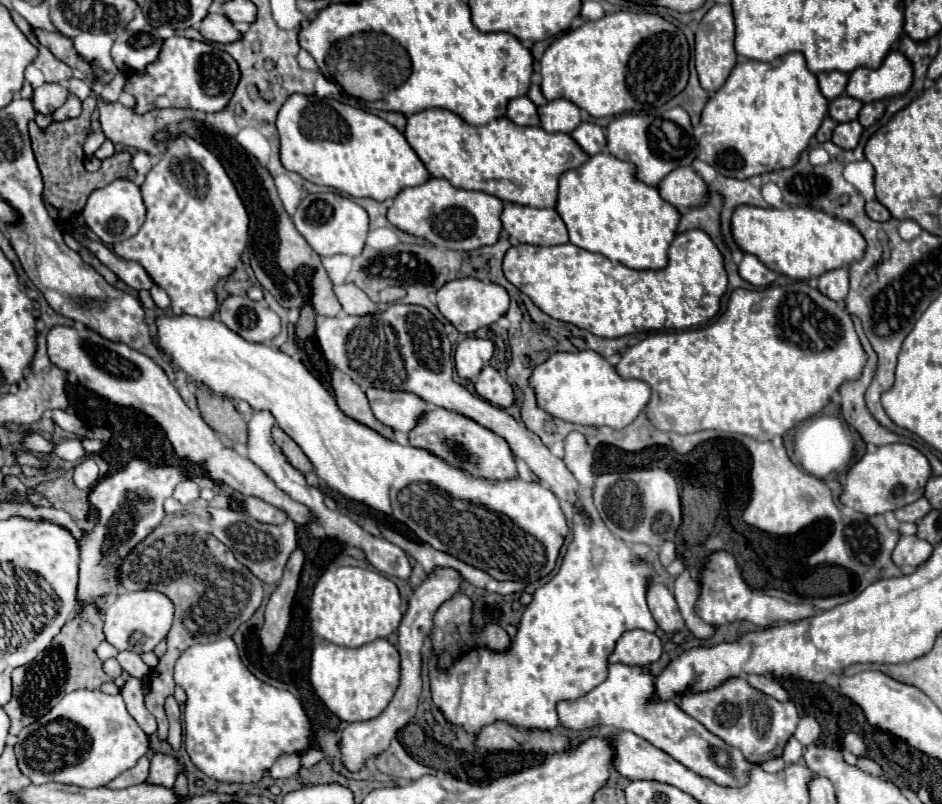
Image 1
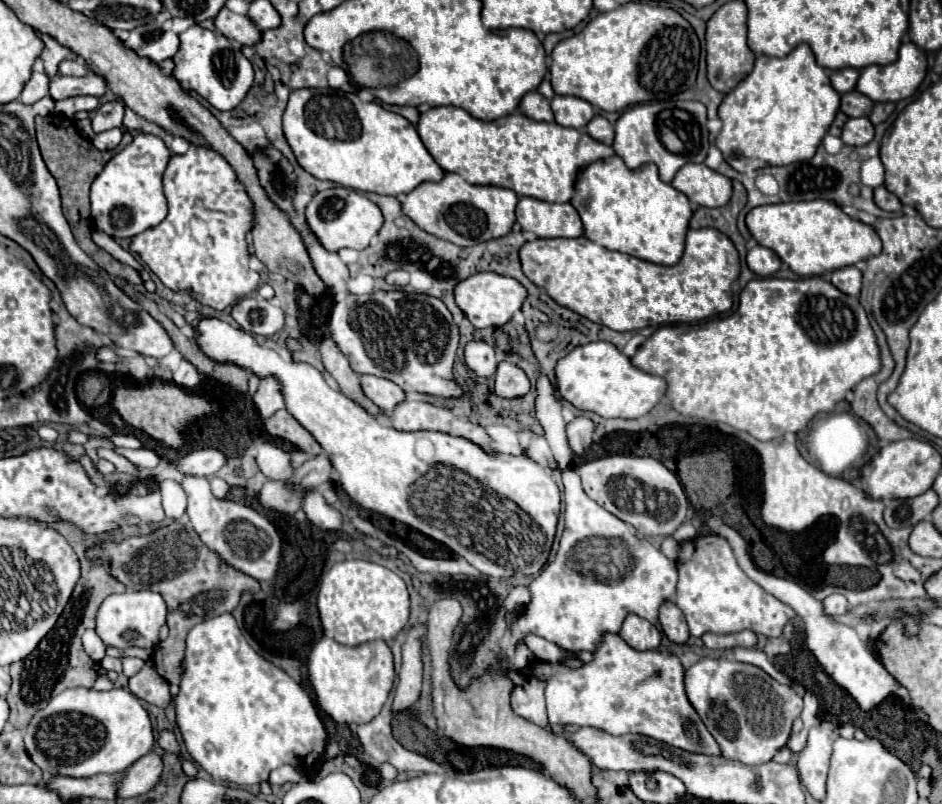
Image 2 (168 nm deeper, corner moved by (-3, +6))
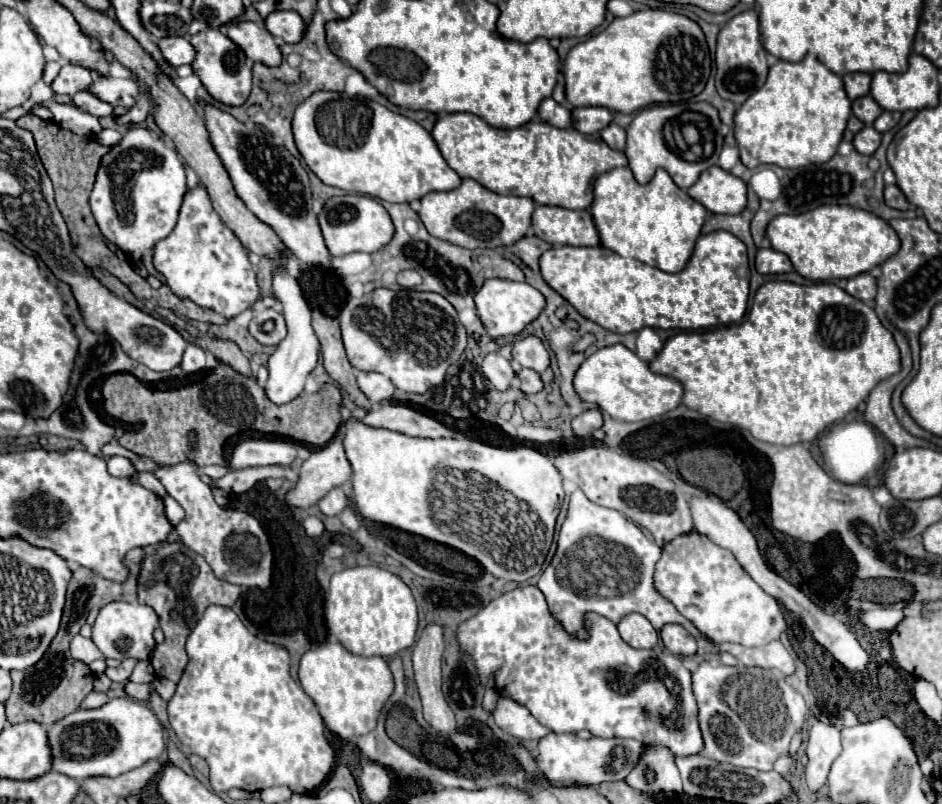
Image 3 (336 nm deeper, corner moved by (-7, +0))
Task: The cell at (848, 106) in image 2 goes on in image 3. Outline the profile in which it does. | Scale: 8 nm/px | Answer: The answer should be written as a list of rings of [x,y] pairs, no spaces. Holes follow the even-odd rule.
[[[861,96],[861,100],[853,100],[851,110],[867,126],[871,126],[875,118],[881,114],[881,106],[871,96]]]

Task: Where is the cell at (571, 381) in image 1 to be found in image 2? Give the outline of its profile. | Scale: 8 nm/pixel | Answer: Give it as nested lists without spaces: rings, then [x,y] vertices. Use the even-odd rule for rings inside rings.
[[[591,342],[577,346],[557,364],[557,390],[579,410],[591,410],[603,418],[639,418],[665,396],[667,382],[635,368],[615,344]]]

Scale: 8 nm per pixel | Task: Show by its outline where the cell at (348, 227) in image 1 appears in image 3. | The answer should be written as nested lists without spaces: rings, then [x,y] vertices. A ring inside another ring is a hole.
[[[347,194],[335,196],[325,202],[321,214],[317,216],[325,244],[331,256],[345,256],[351,252],[377,252],[393,238],[393,222],[387,210],[369,196]]]

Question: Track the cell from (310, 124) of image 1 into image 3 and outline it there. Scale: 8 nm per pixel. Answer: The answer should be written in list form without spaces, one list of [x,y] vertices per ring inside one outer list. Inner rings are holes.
[[[315,92],[297,106],[293,136],[305,164],[323,184],[353,194],[369,194],[385,202],[411,202],[429,192],[453,190],[461,184],[423,126],[367,98]]]

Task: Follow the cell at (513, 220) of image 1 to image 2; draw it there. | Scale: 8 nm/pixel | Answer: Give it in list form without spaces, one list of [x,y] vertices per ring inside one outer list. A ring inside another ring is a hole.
[[[521,198],[517,204],[517,222],[523,230],[535,232],[539,238],[579,238],[583,236],[581,218],[571,204],[549,204],[537,198]]]

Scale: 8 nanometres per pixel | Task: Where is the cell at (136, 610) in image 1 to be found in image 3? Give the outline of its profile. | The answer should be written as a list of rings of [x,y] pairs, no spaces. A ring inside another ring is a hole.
[[[111,602],[99,612],[99,616],[93,624],[93,642],[105,654],[105,658],[147,660],[153,654],[153,648],[155,648],[153,630],[157,628],[157,624],[159,624],[157,614],[153,612],[153,608],[149,608],[145,604]]]

